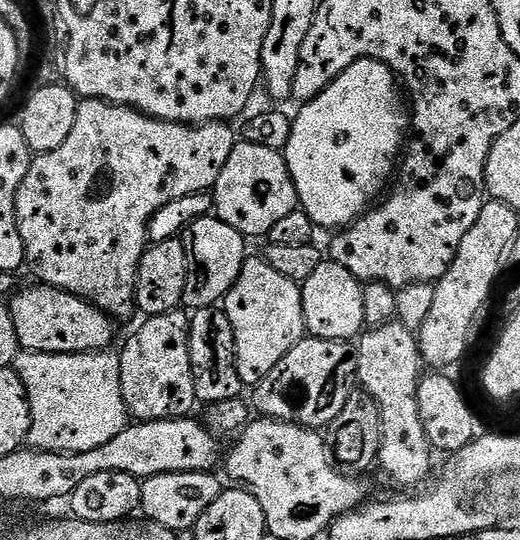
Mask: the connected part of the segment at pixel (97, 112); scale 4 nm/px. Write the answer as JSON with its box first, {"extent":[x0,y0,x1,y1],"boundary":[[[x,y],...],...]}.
{"extent":[17,98,237,320],"boundary":[[[85,98],[80,101],[77,108],[77,120],[73,120],[73,132],[69,132],[65,144],[61,148],[53,148],[53,152],[45,152],[32,157],[29,172],[25,172],[25,180],[21,180],[21,188],[17,192],[17,232],[21,232],[23,247],[27,253],[26,265],[36,274],[38,281],[44,286],[55,286],[58,290],[64,290],[75,294],[79,298],[86,298],[99,310],[104,310],[112,320],[119,318],[131,318],[137,314],[135,304],[135,281],[139,271],[139,261],[147,251],[147,225],[149,220],[165,204],[173,200],[181,200],[181,196],[193,196],[197,192],[214,191],[217,184],[217,176],[221,176],[221,168],[225,168],[225,160],[229,160],[229,152],[237,144],[237,137],[230,130],[226,121],[200,122],[188,124],[185,122],[161,122],[157,118],[151,118],[148,114],[142,114],[131,106],[117,106],[114,102],[102,102],[99,98]]]}

